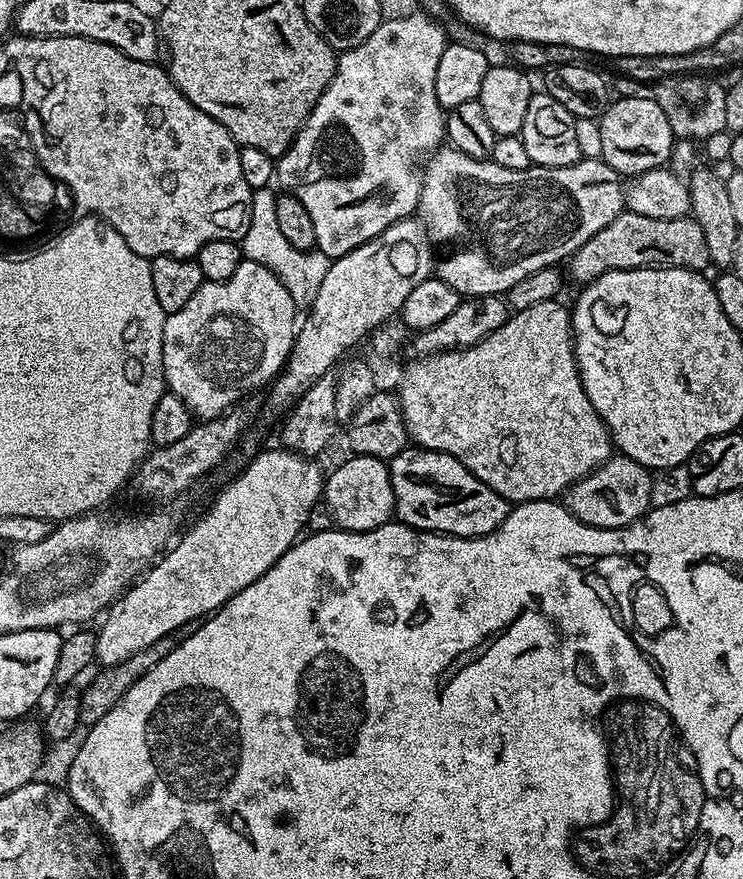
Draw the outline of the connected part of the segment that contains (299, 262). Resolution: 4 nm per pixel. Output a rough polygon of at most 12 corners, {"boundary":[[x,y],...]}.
{"boundary":[[252,193],[243,259],[266,266],[297,309],[312,307],[330,257],[278,230],[277,193]]}

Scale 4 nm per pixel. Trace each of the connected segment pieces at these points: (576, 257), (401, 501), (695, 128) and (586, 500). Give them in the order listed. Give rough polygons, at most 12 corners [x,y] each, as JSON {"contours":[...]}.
{"contours":[[[623,211],[567,261],[577,285],[614,270],[709,267],[688,216]],[[445,452],[391,460],[395,519],[485,536],[509,500]],[[708,74],[653,84],[617,79],[620,96],[662,106],[673,137],[727,129],[726,88]],[[613,454],[562,503],[591,528],[624,528],[652,507],[652,472]]]}

